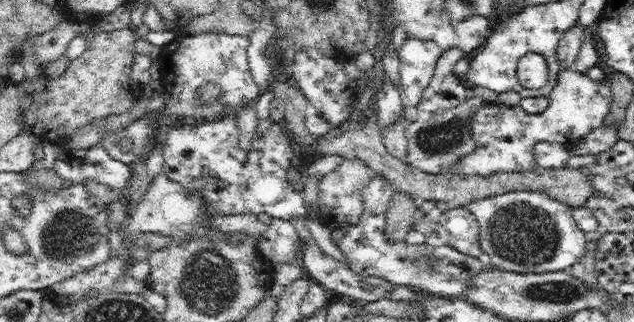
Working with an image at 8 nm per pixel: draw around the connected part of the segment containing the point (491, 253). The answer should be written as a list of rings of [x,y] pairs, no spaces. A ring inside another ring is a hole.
[[[513,191],[473,201],[469,210],[480,226],[481,250],[491,258],[493,268],[508,272],[543,273],[572,267],[587,255],[587,239],[577,226],[569,205],[548,197],[539,191]]]

